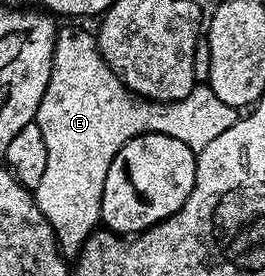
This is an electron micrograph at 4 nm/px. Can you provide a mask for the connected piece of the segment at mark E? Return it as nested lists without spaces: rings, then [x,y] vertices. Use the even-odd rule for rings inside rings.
[[[81,24],[65,26],[58,29],[51,76],[34,118],[47,145],[47,169],[43,172],[43,180],[39,180],[35,197],[47,224],[51,224],[55,232],[58,251],[65,256],[76,256],[80,254],[81,245],[89,235],[98,229],[103,180],[107,180],[107,168],[127,140],[140,134],[166,134],[175,136],[175,140],[183,140],[183,144],[187,144],[187,148],[194,152],[200,152],[207,148],[207,144],[211,144],[211,140],[215,140],[215,136],[227,132],[227,128],[237,122],[239,114],[234,107],[223,104],[223,100],[219,100],[219,96],[215,96],[207,84],[194,85],[193,91],[178,102],[153,102],[150,98],[133,93],[103,60],[92,29],[84,30]]]

